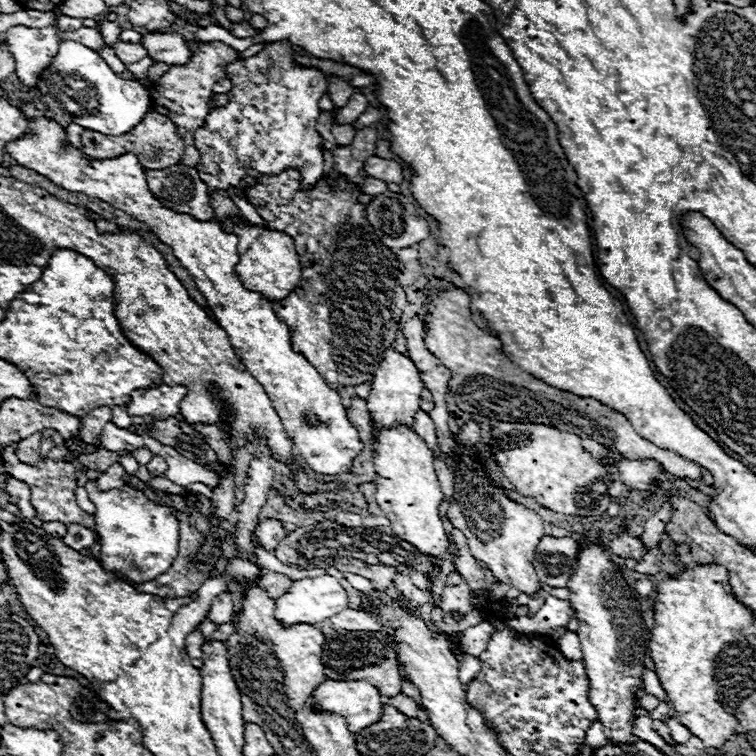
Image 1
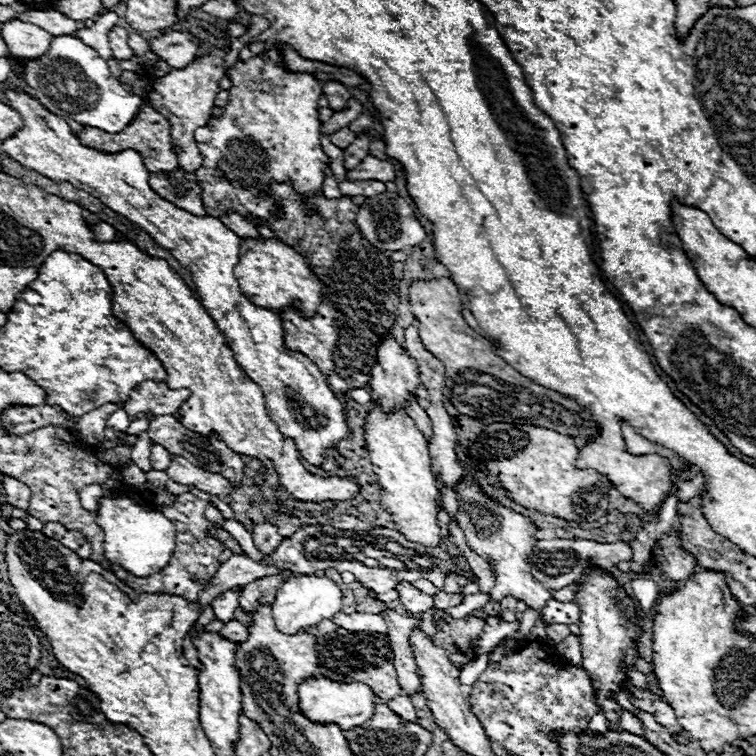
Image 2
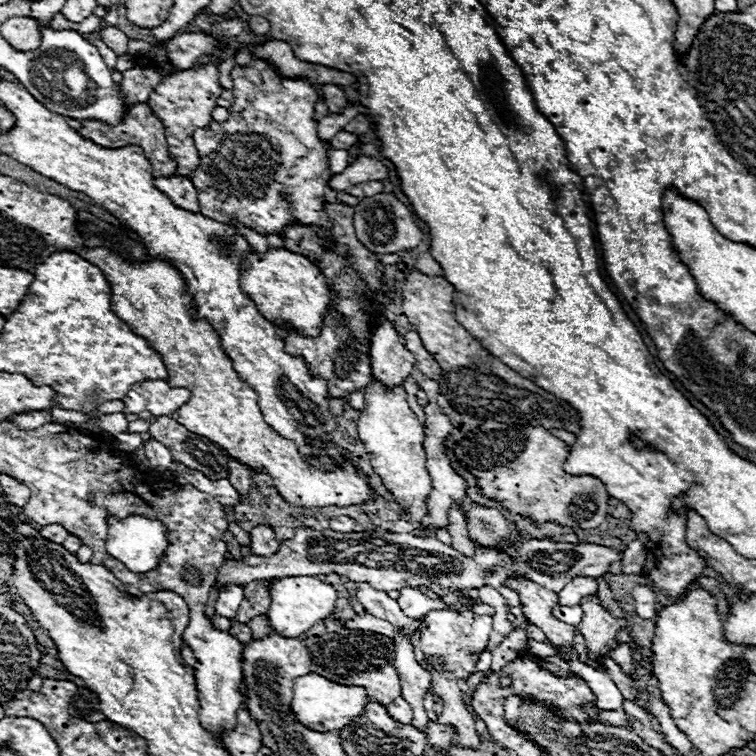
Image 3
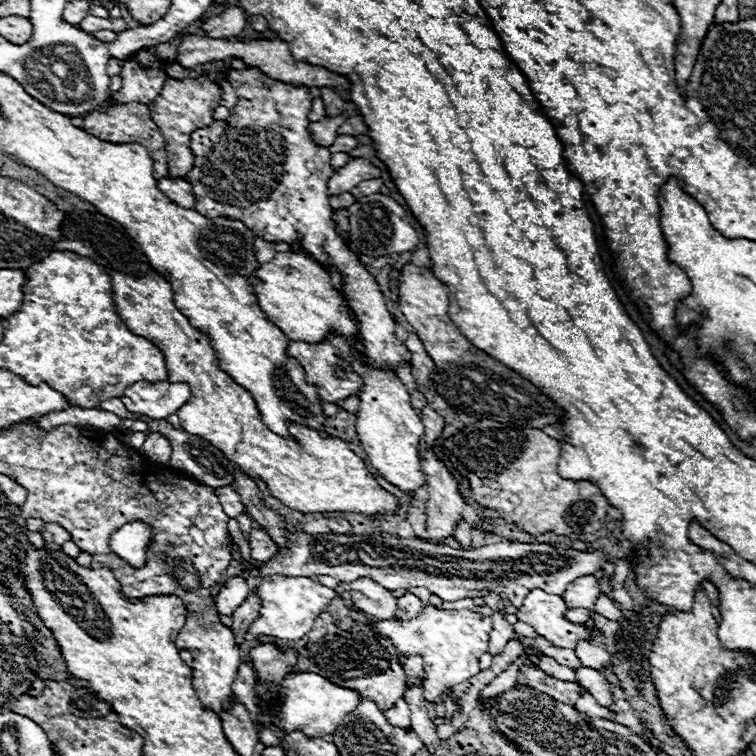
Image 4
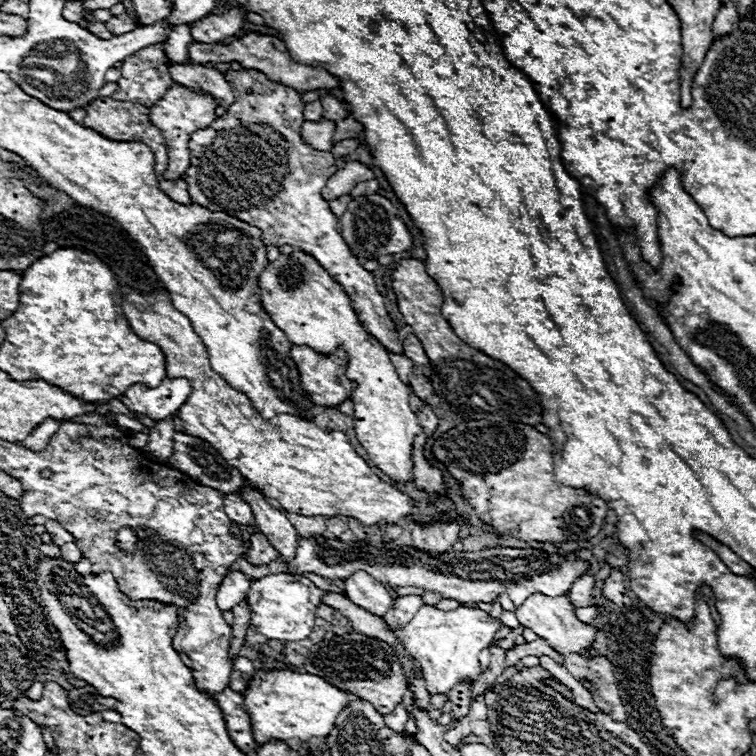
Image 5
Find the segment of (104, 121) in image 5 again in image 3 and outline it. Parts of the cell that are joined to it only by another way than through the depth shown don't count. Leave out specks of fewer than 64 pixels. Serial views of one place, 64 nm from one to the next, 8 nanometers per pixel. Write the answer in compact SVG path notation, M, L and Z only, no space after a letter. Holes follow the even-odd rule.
M137 102L132 108L128 108L128 112L124 114L124 120L118 126L108 126L108 124L98 122L98 120L84 120L80 134L94 140L96 144L102 144L102 146L108 146L108 148L122 148L122 146L130 146L130 144L140 146L144 150L146 158L152 164L154 176L170 176L176 170L176 162L168 154L168 144L166 144L166 138L164 138L164 126L154 116L154 112L148 108L147 103Z

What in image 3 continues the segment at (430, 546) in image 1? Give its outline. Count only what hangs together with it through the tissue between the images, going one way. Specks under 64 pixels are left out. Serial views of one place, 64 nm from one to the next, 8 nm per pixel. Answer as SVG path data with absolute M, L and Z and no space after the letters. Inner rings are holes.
M372 378L370 384L364 388L364 398L366 398L366 406L358 418L358 434L368 452L370 464L374 472L382 478L384 486L394 494L394 498L404 504L406 512L410 514L410 522L416 530L416 536L426 536L422 530L418 530L420 518L428 514L426 496L432 490L430 474L426 470L426 454L422 446L424 426L410 410L402 386L386 390L384 384Z

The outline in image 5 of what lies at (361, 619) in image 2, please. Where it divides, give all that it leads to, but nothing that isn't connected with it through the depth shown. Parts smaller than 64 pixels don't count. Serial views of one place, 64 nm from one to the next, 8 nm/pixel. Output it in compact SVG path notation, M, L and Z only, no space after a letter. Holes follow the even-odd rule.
M424 604L420 612L402 630L392 632L398 636L398 640L404 642L406 652L420 662L426 674L428 692L440 694L452 690L460 678L474 678L482 672L478 654L482 652L482 648L488 648L500 626L502 622L498 618L492 618L490 614L474 606L460 606L456 610L444 612Z

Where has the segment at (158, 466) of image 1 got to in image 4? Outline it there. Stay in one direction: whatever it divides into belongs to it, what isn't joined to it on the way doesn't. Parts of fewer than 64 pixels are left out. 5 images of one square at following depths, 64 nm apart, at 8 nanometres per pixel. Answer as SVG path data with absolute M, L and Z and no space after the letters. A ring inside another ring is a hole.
M150 432L138 452L142 452L148 460L152 460L160 466L166 466L170 460L170 454L172 454L172 446L168 444L166 436L160 436L158 432Z

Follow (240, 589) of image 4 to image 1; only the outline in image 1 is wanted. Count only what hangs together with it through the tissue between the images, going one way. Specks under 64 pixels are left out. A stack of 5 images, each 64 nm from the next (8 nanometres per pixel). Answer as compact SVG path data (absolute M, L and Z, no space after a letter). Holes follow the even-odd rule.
M224 592L224 594L216 596L216 600L212 602L212 608L210 608L208 618L212 622L216 622L216 624L226 624L226 622L232 622L232 616L234 616L232 594L230 592Z

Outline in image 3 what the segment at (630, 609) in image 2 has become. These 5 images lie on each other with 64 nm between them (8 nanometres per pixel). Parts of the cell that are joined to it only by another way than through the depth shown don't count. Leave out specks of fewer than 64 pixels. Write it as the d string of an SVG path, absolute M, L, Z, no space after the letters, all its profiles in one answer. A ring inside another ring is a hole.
M592 596L590 600L582 602L584 618L578 624L578 630L582 632L590 656L600 656L608 654L608 648L616 648L616 632L624 628L628 622L626 620L616 620L612 618L600 604L598 596Z

